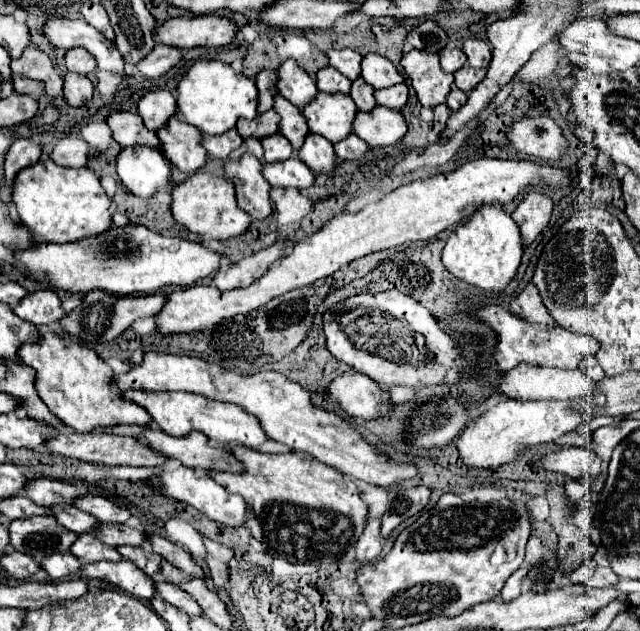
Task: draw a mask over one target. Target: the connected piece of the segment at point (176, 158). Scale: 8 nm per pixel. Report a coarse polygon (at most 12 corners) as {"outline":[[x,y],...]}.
{"outline":[[172,117],[156,131],[164,157],[182,173],[206,161],[198,127]]}

